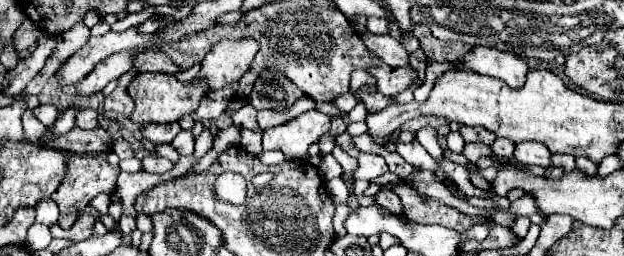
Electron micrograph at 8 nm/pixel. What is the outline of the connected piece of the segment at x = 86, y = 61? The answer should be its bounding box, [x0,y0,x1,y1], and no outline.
[56,28,156,86]

